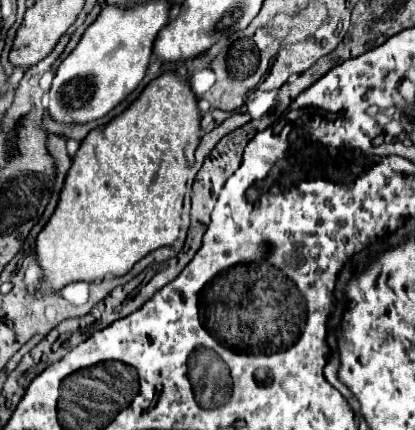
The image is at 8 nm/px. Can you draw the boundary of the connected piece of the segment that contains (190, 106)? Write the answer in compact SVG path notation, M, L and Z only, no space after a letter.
M166 72L162 76L158 76L156 80L152 80L142 94L138 96L138 100L134 100L120 116L116 116L112 122L108 122L106 126L98 126L94 128L80 144L76 156L72 158L72 166L66 174L64 186L60 190L60 200L58 206L54 210L54 214L50 216L50 220L46 222L46 226L42 228L42 232L36 238L36 262L42 268L42 284L38 288L38 292L60 292L64 286L72 284L72 282L100 282L104 276L112 274L112 276L124 276L126 272L132 270L132 266L142 260L146 254L150 254L156 248L162 246L172 246L178 238L178 230L180 230L180 212L182 212L182 198L184 198L184 190L186 190L186 180L188 180L188 168L194 164L194 150L200 144L200 112L198 112L198 104L196 98L188 86L186 80L182 80L178 74L174 72Z

